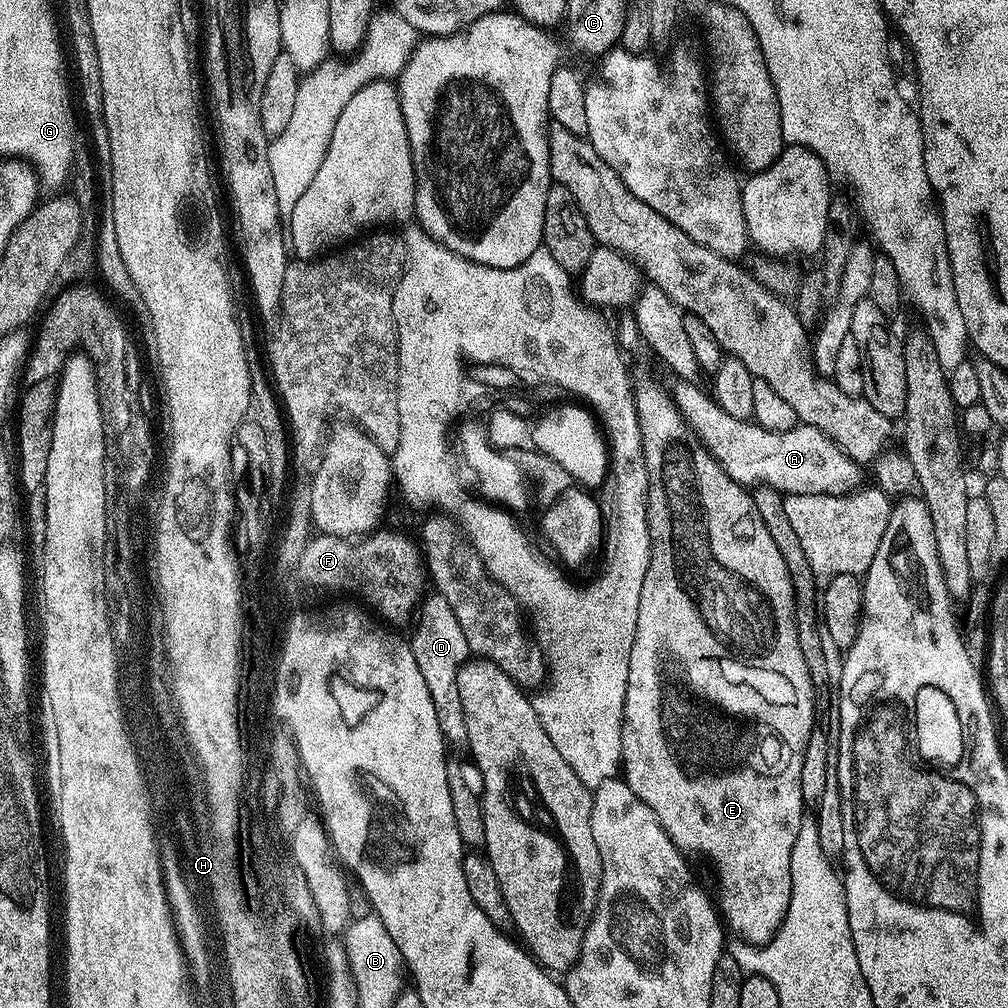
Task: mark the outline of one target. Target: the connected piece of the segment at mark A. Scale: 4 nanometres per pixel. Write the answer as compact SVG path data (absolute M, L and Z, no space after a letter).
M680 380L676 384L672 400L688 429L742 487L769 487L791 496L844 496L859 484L861 467L817 427L797 423L790 430L768 431L755 421L731 417L697 383Z

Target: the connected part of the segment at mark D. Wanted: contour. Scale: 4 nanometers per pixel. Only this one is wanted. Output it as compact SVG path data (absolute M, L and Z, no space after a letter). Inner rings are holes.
M429 591L429 596L419 601L418 611L414 616L416 629L410 635L414 662L418 662L418 670L422 670L422 678L426 681L426 690L430 690L430 698L434 698L434 714L438 717L438 726L442 730L445 741L467 741L466 714L462 714L462 698L458 698L458 674L460 667L468 663L470 653L466 634L462 634L462 626L458 626L458 618L454 618L454 610L450 610L450 602L442 598L438 591Z

